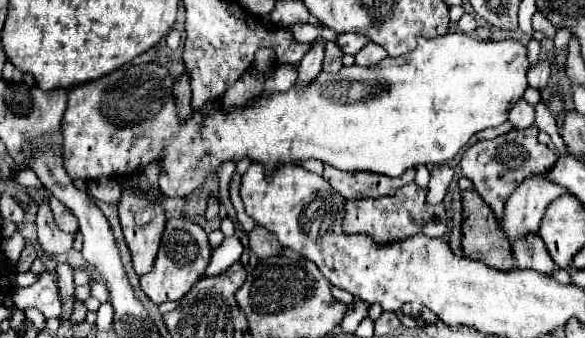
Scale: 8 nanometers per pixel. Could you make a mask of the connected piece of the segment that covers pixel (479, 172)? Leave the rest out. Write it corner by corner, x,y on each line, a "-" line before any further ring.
531,125
527,129
511,129
509,133
489,139
489,141
477,141
463,153
461,171
467,179
473,181
475,191
483,197
485,203
489,203
497,221
501,221
503,207
509,195
517,189
517,185
525,177
543,175
555,165
555,161
557,161
557,153
537,141
537,127

